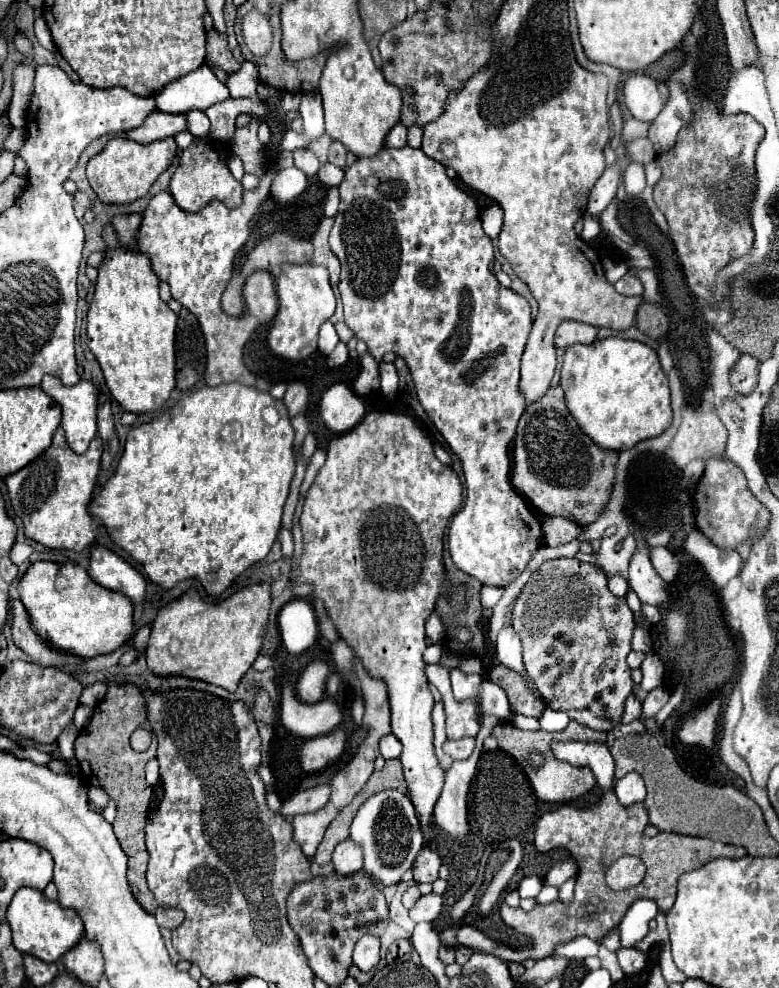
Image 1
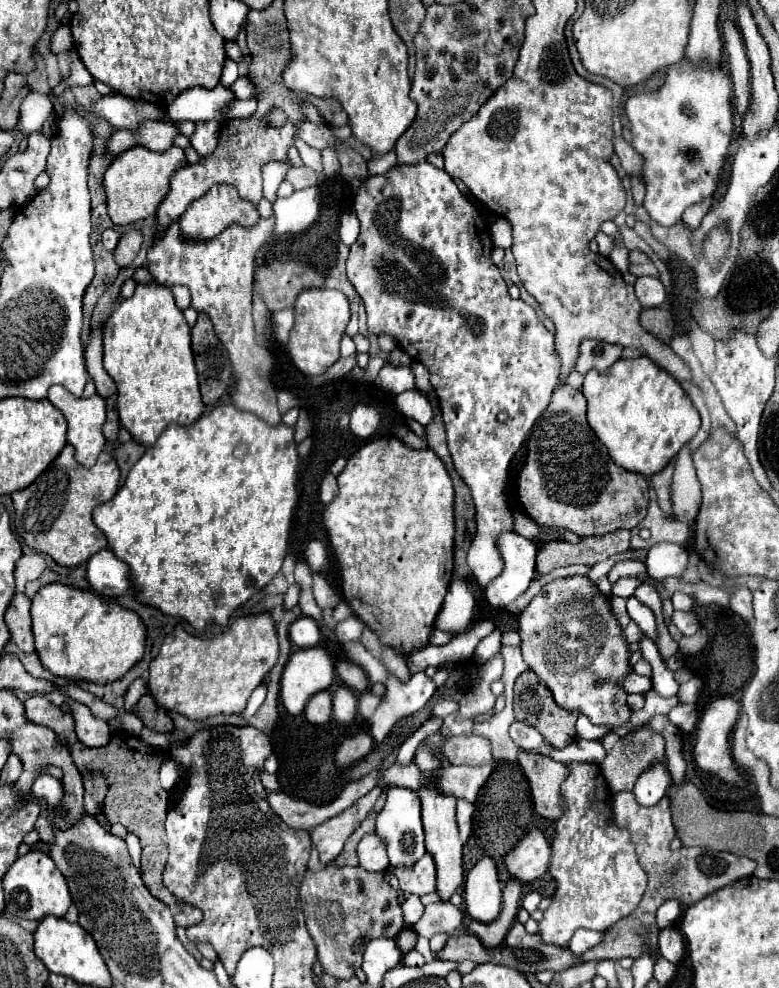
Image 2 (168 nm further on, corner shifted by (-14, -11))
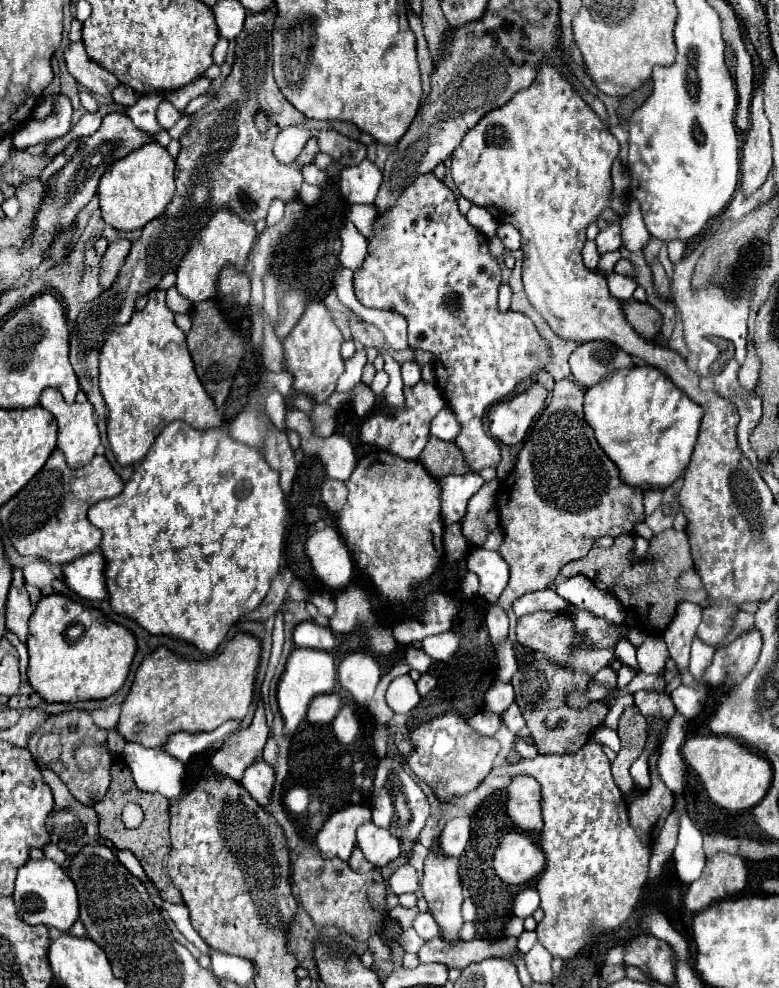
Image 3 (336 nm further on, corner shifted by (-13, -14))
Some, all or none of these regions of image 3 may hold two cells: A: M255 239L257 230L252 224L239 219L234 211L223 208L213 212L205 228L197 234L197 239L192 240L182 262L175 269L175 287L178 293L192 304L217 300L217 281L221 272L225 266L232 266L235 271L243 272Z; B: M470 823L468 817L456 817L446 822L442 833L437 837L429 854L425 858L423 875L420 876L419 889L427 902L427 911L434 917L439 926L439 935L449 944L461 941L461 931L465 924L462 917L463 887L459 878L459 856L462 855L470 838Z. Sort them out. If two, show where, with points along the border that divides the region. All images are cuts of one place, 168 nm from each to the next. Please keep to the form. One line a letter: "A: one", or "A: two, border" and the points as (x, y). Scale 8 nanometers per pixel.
A: one
B: two, border (436, 842), (436, 850), (441, 855), (458, 857)

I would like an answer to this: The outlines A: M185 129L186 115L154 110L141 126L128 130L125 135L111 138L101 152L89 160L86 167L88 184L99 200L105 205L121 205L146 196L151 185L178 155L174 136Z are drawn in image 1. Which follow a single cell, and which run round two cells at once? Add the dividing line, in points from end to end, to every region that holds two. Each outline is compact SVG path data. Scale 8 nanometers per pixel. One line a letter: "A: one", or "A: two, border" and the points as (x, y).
A: two, border (124, 136), (140, 143), (149, 143), (165, 136), (173, 137)

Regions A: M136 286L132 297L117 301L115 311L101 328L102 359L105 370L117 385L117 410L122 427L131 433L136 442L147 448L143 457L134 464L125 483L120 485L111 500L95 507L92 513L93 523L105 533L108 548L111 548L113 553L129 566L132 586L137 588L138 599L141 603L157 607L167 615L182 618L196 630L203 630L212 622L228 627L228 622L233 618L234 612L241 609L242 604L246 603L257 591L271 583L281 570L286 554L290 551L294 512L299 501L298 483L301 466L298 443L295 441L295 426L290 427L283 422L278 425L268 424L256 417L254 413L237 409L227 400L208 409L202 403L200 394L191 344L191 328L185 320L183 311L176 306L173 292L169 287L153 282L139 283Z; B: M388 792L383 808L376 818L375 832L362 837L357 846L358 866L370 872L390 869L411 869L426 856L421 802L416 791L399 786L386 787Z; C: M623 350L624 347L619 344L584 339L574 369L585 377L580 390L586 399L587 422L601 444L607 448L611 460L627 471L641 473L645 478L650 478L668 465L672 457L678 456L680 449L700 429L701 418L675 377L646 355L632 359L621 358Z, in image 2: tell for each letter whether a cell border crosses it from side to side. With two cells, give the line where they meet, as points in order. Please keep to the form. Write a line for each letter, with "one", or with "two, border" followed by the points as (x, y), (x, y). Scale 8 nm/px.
A: two, border (207, 410), (189, 424), (178, 424), (176, 422), (169, 424), (154, 442), (147, 447)
B: two, border (375, 831), (375, 834), (384, 843), (389, 868)
C: two, border (620, 358), (604, 371), (591, 369), (583, 375)

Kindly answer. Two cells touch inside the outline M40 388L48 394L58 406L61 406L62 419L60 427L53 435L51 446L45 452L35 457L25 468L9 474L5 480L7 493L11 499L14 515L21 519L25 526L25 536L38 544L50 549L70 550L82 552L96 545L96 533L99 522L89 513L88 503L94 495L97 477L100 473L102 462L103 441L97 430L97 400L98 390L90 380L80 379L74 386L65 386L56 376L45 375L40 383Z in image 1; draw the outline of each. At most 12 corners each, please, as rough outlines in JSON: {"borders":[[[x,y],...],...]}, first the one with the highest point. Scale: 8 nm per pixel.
{"borders":[[[45,375],[40,388],[61,406],[60,427],[73,453],[98,435],[98,390]],[[96,435],[73,453],[51,446],[4,478],[27,538],[82,552],[97,544],[89,513],[101,470]]]}

